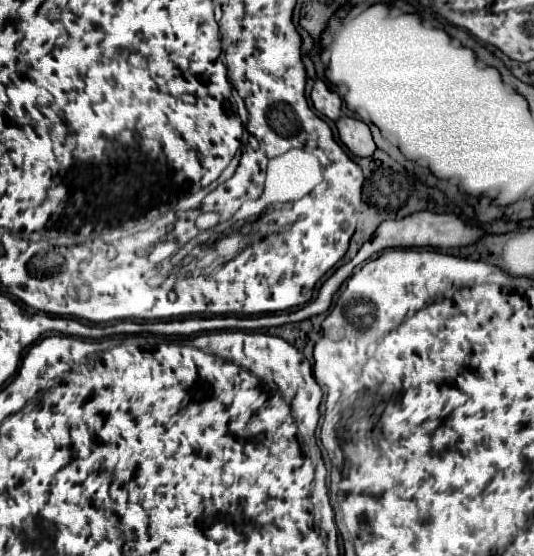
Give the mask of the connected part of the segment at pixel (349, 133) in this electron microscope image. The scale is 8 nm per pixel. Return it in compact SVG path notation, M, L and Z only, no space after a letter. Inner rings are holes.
M342 116L342 118L336 122L336 126L338 126L338 136L340 136L342 144L344 144L354 156L366 158L366 156L372 156L372 154L374 154L376 144L374 144L374 140L372 140L370 128L368 128L362 120Z

